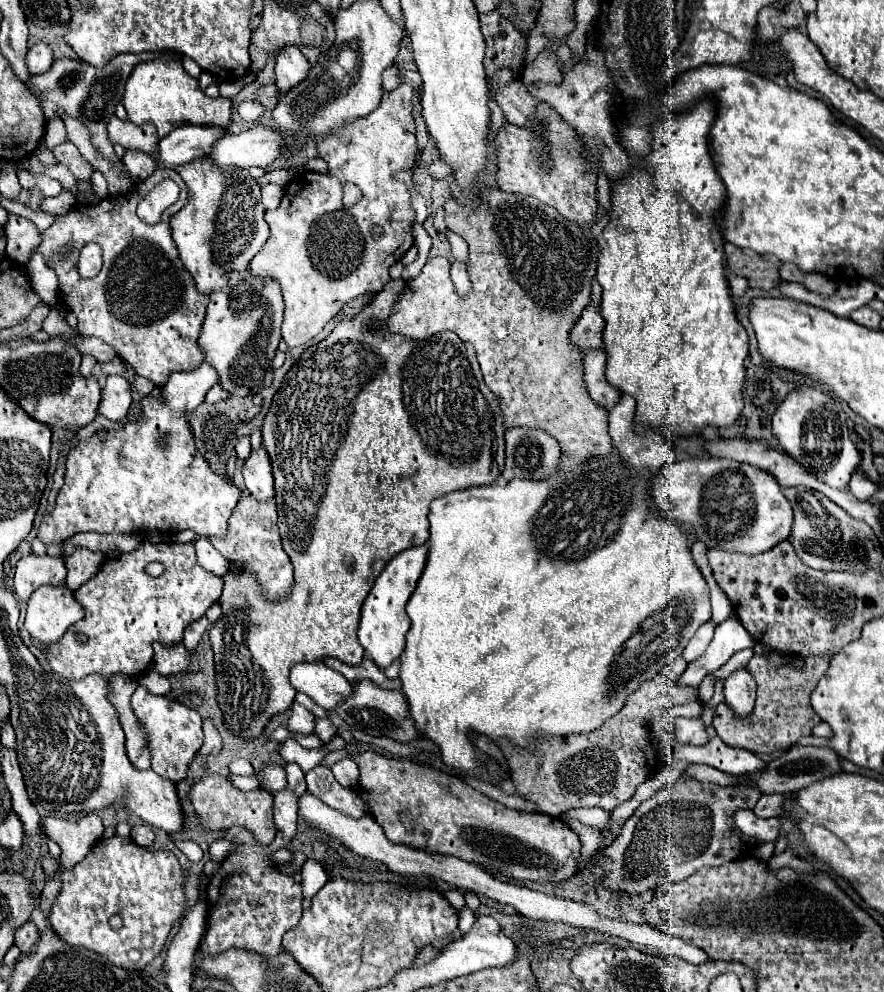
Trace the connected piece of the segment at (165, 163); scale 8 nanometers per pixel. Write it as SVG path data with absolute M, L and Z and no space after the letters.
M181 126L169 132L169 136L159 140L159 154L155 156L157 164L163 168L175 168L179 164L193 162L209 154L213 148L213 140L225 136L227 128L213 128L213 126Z

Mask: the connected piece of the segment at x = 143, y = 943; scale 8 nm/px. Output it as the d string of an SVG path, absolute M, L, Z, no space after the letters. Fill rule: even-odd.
M113 836L109 840L99 840L95 848L79 862L71 872L61 876L63 888L51 906L51 926L55 932L71 946L85 946L97 954L107 956L119 968L143 968L163 950L173 924L181 918L187 906L183 894L183 872L169 850L149 850L135 844L131 838ZM121 916L123 926L119 930L111 928L109 918Z

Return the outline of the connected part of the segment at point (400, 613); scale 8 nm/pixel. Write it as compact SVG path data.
M427 544L407 548L405 552L397 554L377 576L365 604L361 610L361 626L359 626L359 642L365 648L367 656L375 660L379 668L387 668L393 660L397 660L405 648L405 634L409 632L411 620L405 612L407 600L411 598L417 580L423 574L423 568L427 564Z

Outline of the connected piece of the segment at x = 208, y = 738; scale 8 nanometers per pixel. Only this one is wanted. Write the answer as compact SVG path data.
M211 720L203 722L203 732L205 732L205 742L203 742L201 750L209 752L209 754L215 754L221 748L221 738L219 738L215 726L211 724Z

